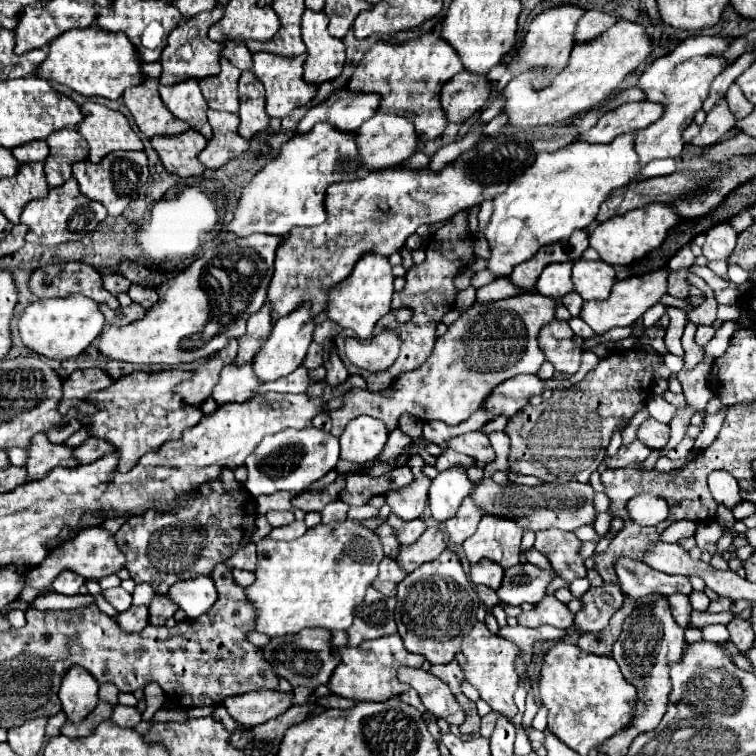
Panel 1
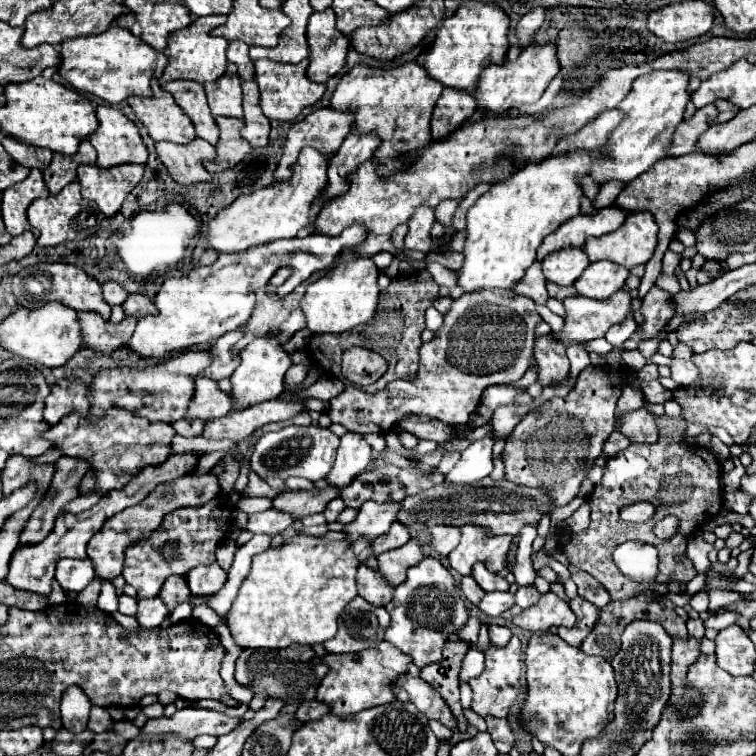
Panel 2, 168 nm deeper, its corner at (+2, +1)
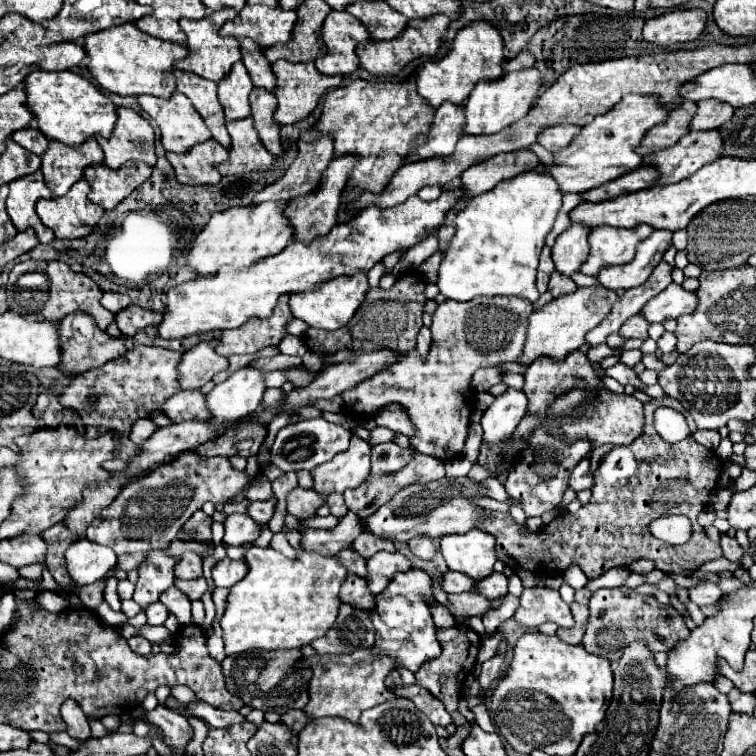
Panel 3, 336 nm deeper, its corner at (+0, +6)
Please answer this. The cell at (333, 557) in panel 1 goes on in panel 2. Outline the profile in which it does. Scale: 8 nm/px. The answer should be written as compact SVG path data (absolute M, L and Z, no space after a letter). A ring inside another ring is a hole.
M298 534L298 536L290 538L288 542L284 542L278 548L268 548L268 550L256 554L252 558L252 570L246 576L246 580L242 582L240 592L238 592L232 608L230 608L230 614L228 614L228 626L230 626L230 632L232 632L234 642L240 648L274 648L274 650L280 650L280 648L286 648L290 644L306 644L306 646L312 646L312 644L322 644L322 642L330 640L336 634L336 630L338 630L338 616L342 614L344 606L348 606L348 602L356 596L356 570L358 570L358 566L360 566L360 560L352 552L352 542L348 542L348 540L330 542L326 538L316 538L316 536L306 536L306 534Z

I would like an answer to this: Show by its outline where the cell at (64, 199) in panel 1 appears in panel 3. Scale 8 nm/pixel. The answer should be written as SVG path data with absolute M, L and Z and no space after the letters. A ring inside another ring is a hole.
M86 179L76 182L64 197L40 199L36 213L58 239L78 239L92 233L102 217L102 209L88 199L90 183Z

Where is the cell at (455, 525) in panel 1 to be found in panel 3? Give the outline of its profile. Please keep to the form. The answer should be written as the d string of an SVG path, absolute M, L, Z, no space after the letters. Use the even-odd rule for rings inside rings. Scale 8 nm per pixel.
M416 537L416 539L408 541L408 547L416 557L430 561L434 557L434 553L438 551L438 541L430 539L430 537Z

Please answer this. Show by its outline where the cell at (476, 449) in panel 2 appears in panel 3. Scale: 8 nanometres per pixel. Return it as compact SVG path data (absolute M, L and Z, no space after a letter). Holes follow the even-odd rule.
M508 387L502 395L494 399L494 403L482 415L484 441L496 445L514 433L516 425L524 417L528 407L528 397L522 389Z

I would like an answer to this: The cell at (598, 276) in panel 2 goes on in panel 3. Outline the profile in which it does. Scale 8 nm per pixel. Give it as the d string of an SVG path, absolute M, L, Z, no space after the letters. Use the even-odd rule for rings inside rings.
M654 229L654 233L646 237L642 245L638 245L634 261L626 265L602 269L598 281L606 289L614 289L614 291L626 291L630 287L642 285L650 277L654 267L662 261L662 255L670 245L672 245L672 233L664 229Z

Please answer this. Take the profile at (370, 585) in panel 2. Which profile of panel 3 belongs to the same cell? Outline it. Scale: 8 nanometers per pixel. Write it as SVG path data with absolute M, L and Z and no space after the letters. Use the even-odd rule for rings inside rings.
M348 575L348 579L342 583L342 589L340 589L340 595L338 599L342 603L348 603L348 605L354 605L356 609L366 609L370 611L374 607L374 595L368 591L368 585L366 585L366 579L362 577L356 577L356 575Z

